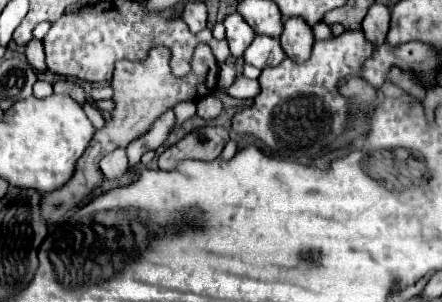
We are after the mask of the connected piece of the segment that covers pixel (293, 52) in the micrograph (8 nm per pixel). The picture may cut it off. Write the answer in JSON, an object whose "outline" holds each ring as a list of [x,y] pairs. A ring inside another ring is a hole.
{"outline":[[[290,17],[284,21],[284,33],[280,35],[280,43],[292,61],[304,63],[310,59],[314,45],[312,27],[306,25],[302,17]]]}

